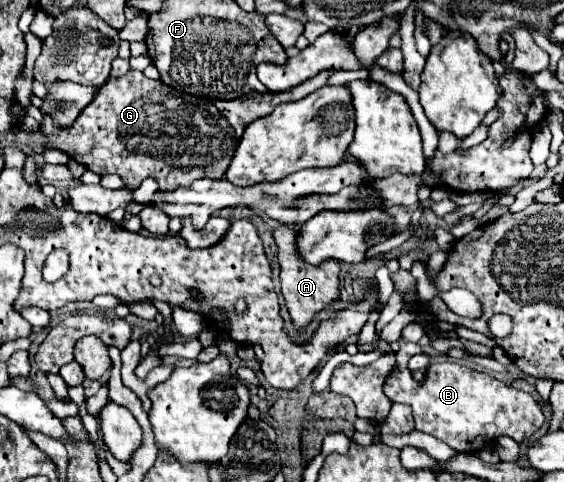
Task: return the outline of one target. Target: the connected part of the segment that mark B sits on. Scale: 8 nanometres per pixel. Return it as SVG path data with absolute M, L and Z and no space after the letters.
M396 354L398 367L388 376L384 394L392 402L410 404L416 430L432 434L450 448L466 454L478 454L486 444L494 444L500 436L524 442L544 424L544 414L530 394L506 386L504 382L490 378L484 372L476 372L470 366L456 362L432 364L428 368L426 382L416 382L408 367L413 355L416 354Z

